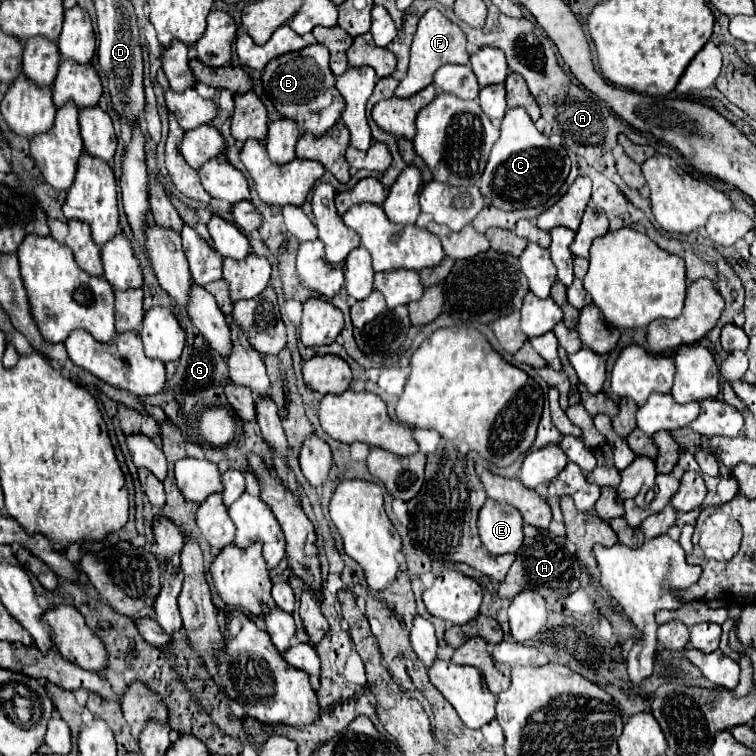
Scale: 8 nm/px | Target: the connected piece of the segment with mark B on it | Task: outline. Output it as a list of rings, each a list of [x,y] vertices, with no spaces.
[[[321,44],[283,54],[267,64],[263,72],[263,88],[281,116],[295,120],[313,136],[323,136],[345,110],[345,100],[335,88],[335,76],[329,68],[329,52]]]

